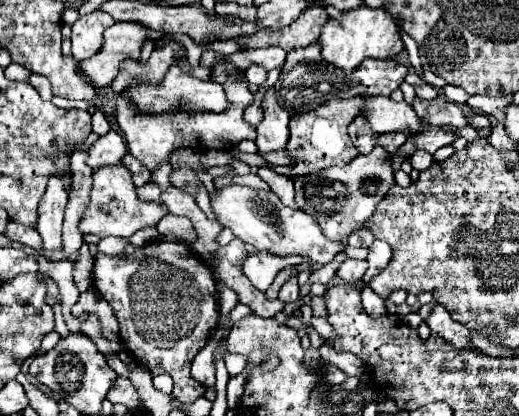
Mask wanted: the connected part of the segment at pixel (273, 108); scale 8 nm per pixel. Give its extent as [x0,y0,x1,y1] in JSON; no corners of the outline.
[256,87,290,153]

